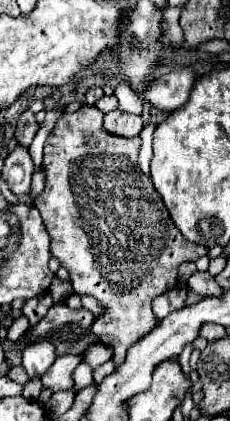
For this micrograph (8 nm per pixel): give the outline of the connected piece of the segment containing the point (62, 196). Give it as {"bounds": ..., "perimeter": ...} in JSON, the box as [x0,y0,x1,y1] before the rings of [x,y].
{"bounds":[34,105,208,366],"perimeter":[[[82,105],[76,112],[68,114],[68,120],[62,120],[62,118],[60,118],[60,120],[56,122],[56,126],[54,126],[52,134],[48,136],[46,146],[44,146],[46,188],[44,188],[42,196],[40,196],[42,200],[36,198],[36,200],[34,200],[34,206],[40,210],[42,220],[44,220],[46,228],[48,228],[48,232],[50,232],[50,238],[52,238],[52,256],[56,256],[56,258],[62,262],[62,266],[70,272],[70,284],[72,284],[74,292],[80,294],[80,296],[82,296],[82,294],[94,296],[100,304],[106,306],[106,314],[104,314],[102,318],[96,318],[96,322],[94,322],[94,332],[98,332],[98,336],[102,336],[100,342],[110,344],[110,346],[114,348],[114,358],[112,358],[112,360],[114,360],[116,366],[120,366],[120,364],[124,362],[124,358],[126,358],[126,350],[128,350],[134,342],[138,342],[142,334],[150,332],[150,330],[154,328],[154,324],[158,322],[156,316],[152,314],[152,300],[154,300],[156,296],[160,296],[160,294],[164,294],[164,292],[168,292],[168,290],[174,288],[176,278],[178,278],[178,268],[180,268],[182,262],[196,262],[198,258],[202,258],[202,256],[208,254],[208,248],[190,244],[190,242],[180,234],[180,230],[178,230],[176,224],[172,222],[172,218],[170,218],[170,214],[168,214],[168,210],[166,210],[166,206],[164,206],[160,194],[156,192],[156,188],[154,188],[150,176],[142,174],[142,170],[140,170],[140,166],[138,166],[138,152],[140,152],[142,140],[140,140],[140,138],[130,138],[130,140],[126,140],[126,138],[120,138],[120,136],[110,136],[110,134],[102,128],[102,116],[104,116],[104,114],[98,112],[94,106]]]}

